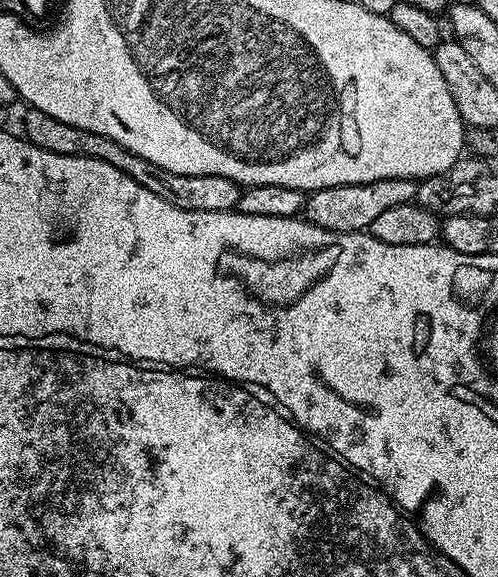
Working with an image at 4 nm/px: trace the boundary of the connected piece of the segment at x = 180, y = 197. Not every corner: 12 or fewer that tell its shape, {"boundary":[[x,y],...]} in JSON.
{"boundary":[[36,107],[22,134],[49,153],[93,157],[177,209],[238,208],[229,177],[169,173]]}

